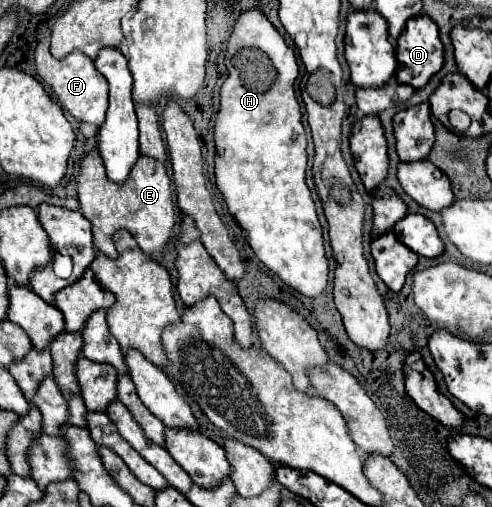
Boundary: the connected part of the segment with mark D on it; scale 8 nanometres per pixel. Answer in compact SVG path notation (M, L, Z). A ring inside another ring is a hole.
M420 16L416 22L408 22L404 28L404 34L400 36L400 42L396 46L396 60L398 60L398 70L396 70L396 80L400 84L410 84L412 88L420 90L428 84L428 80L440 72L444 66L444 44L440 40L438 26L428 18Z

